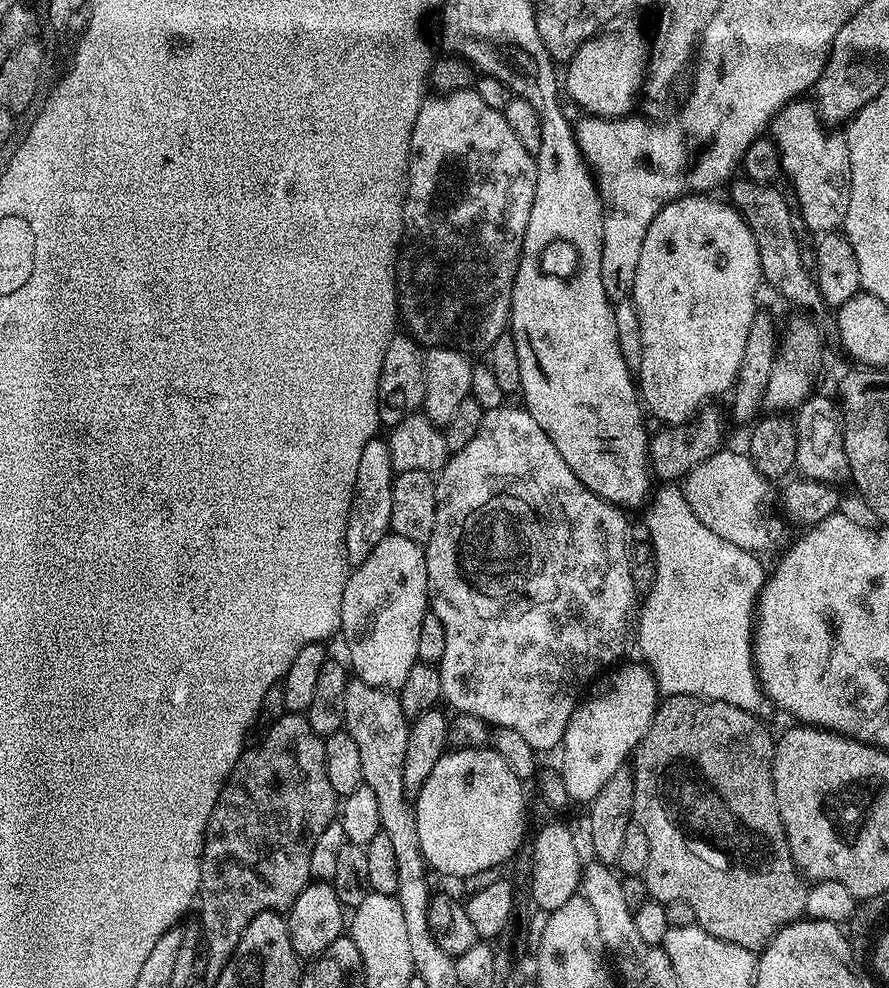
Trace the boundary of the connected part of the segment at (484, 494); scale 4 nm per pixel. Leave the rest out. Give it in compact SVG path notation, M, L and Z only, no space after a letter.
M505 406L485 412L482 426L478 426L478 434L474 434L474 438L470 438L470 442L466 442L462 450L449 455L448 461L440 469L435 481L434 534L430 534L424 548L424 557L430 593L430 611L439 618L446 630L446 650L442 653L438 665L444 691L443 699L446 704L448 700L449 706L456 712L474 714L489 726L514 730L515 733L522 734L537 753L548 752L551 748L559 749L566 734L566 726L570 722L570 714L582 699L582 693L585 691L583 688L621 659L619 656L628 648L628 635L631 632L633 635L634 632L634 613L638 608L638 593L632 581L630 567L628 520L624 517L627 515L617 505L609 504L599 494L590 491L578 479L574 470L566 466L562 454L558 454L554 442L550 442L546 430L542 430L542 426L534 422L528 409L523 406L517 408Z

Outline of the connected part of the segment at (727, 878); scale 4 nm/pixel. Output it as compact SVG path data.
M669 696L661 699L650 730L642 738L630 760L632 777L634 778L634 810L635 823L646 834L646 842L650 842L650 858L646 862L642 879L649 897L669 904L675 900L686 902L694 910L696 924L710 933L714 938L722 938L722 942L730 942L734 946L749 948L759 953L788 924L801 919L806 910L806 894L808 888L801 873L792 860L788 849L788 840L784 837L784 823L778 810L778 802L774 794L774 778L772 777L772 750L774 736L768 733L761 717L755 712L747 712L738 706L730 706L730 702L706 700L702 696Z

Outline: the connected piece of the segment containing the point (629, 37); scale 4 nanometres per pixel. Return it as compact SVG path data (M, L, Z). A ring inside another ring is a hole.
M636 28L601 31L575 49L562 72L562 88L583 111L605 118L623 118L633 111L636 91L643 89L648 74L650 44ZM612 31L613 32L608 32ZM568 91L568 92L567 92Z

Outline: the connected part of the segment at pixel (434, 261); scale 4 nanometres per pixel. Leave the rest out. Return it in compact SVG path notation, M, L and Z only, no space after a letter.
M472 88L436 94L425 99L418 110L408 151L408 175L404 190L404 238L402 251L398 257L396 270L396 307L399 319L409 333L424 346L463 346L465 349L483 353L491 348L498 338L509 331L512 318L512 287L518 274L520 255L524 245L526 226L530 222L530 206L534 206L534 186L536 185L536 157L518 142L510 122L506 122L503 112L490 110L482 98Z

